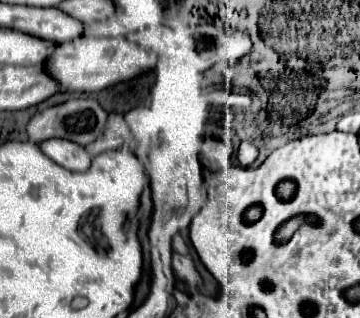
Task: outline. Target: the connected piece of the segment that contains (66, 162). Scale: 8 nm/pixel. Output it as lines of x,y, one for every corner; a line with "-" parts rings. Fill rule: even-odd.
47,139
39,147
57,165
61,165
69,171
87,171
93,163
93,157
87,155
85,147
81,147
73,141
67,141
67,139

